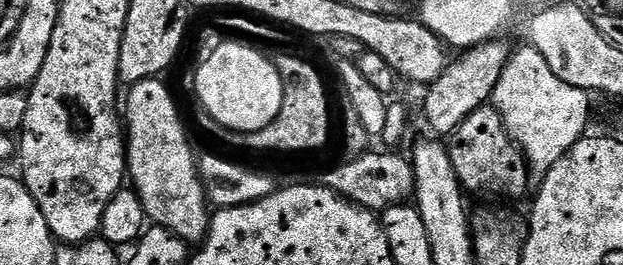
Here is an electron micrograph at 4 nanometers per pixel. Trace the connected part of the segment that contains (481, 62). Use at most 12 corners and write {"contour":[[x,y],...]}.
{"contour":[[512,47],[465,50],[427,88],[424,115],[446,137],[487,104]]}

